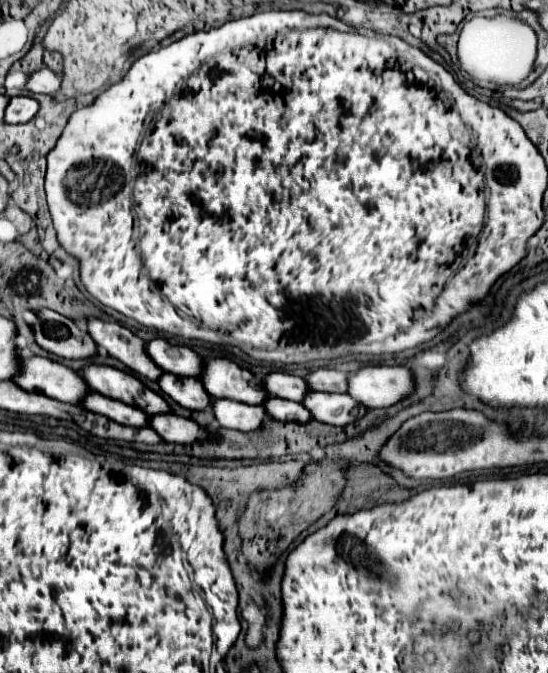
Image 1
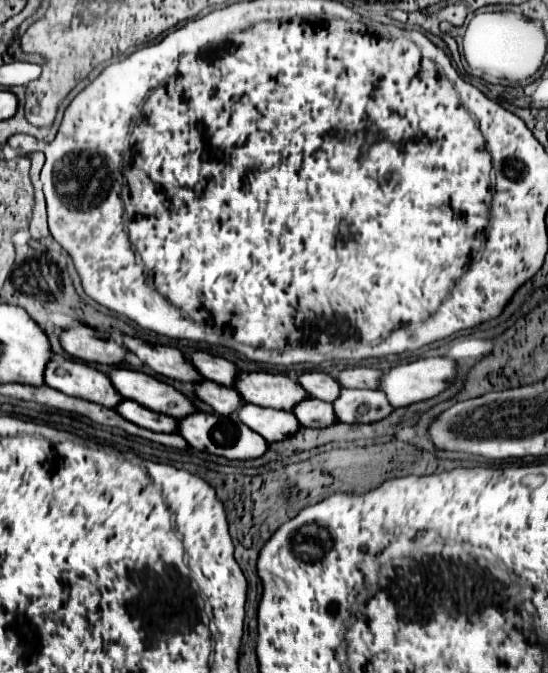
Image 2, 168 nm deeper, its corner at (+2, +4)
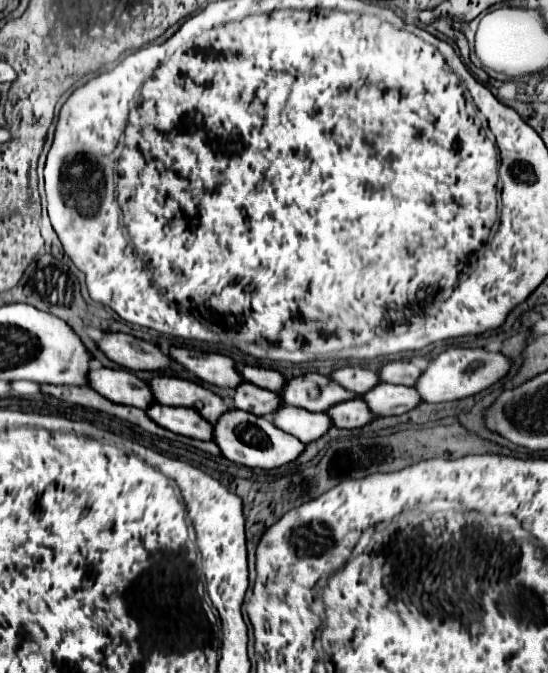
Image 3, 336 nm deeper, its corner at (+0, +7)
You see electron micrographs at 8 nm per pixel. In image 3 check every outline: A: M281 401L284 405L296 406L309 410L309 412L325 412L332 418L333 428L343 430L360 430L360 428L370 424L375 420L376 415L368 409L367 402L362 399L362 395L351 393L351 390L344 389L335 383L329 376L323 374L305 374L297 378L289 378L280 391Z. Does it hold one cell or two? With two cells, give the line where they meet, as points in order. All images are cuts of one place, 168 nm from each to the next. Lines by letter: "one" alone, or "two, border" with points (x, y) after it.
A: two, border (361, 398), (336, 402), (325, 412)

